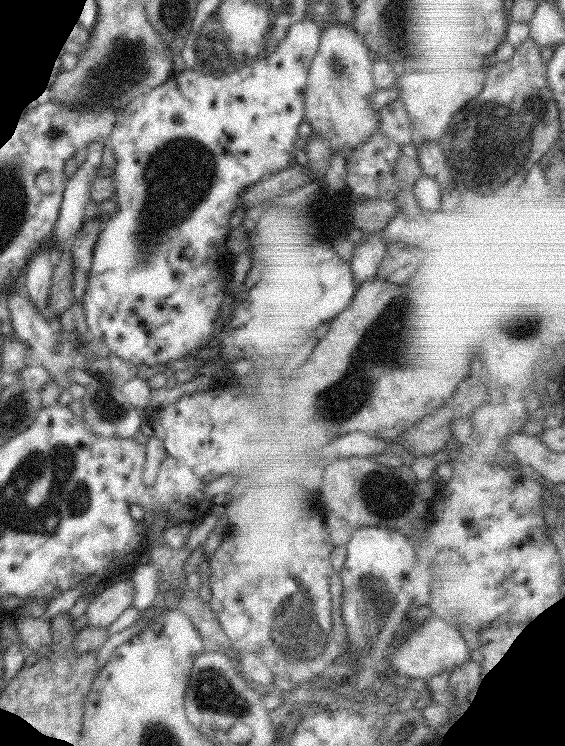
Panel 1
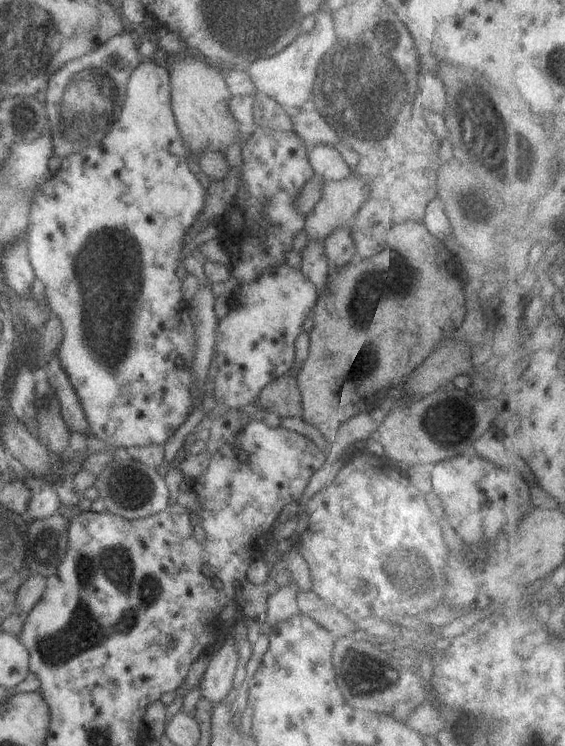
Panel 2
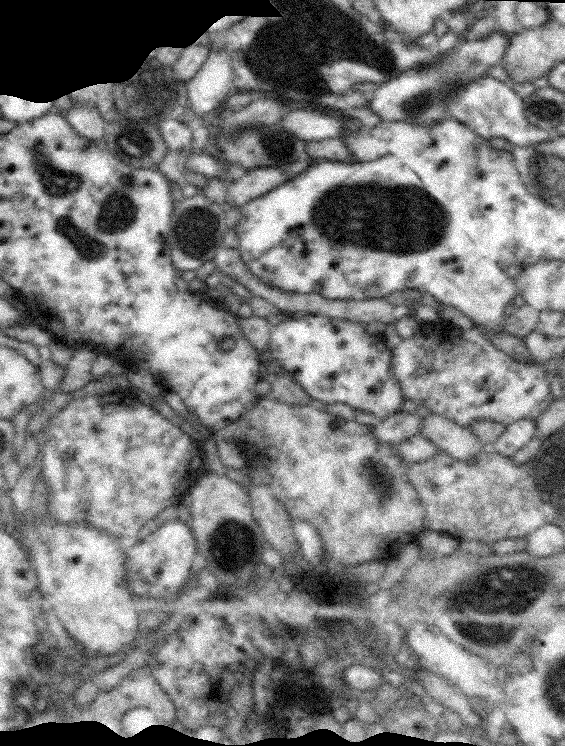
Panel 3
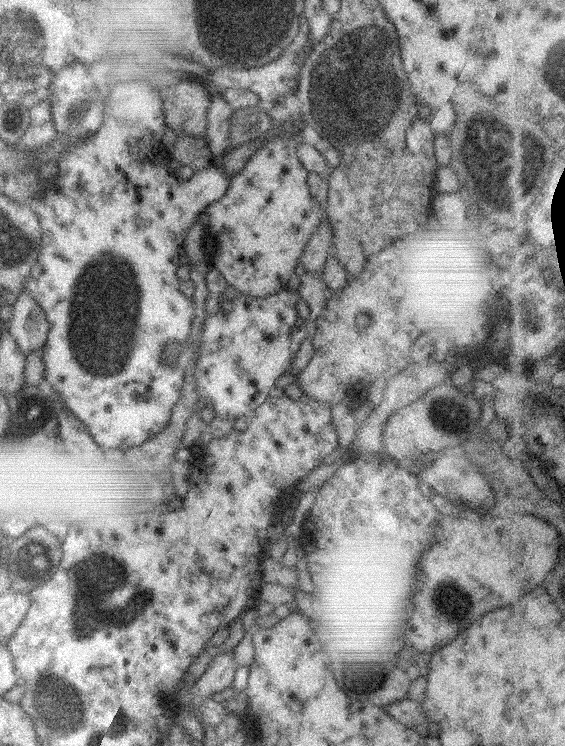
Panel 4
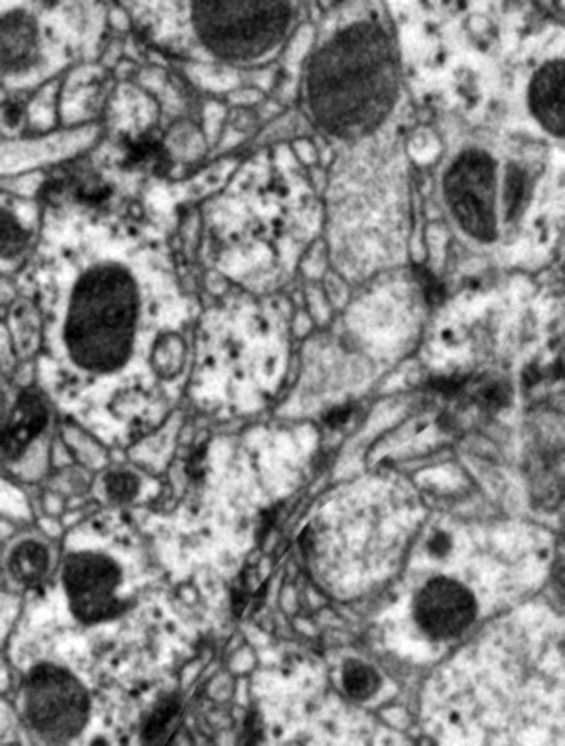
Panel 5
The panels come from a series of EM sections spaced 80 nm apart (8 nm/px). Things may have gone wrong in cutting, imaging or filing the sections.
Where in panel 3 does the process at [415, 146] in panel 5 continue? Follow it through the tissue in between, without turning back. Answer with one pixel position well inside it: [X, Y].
[549, 540]

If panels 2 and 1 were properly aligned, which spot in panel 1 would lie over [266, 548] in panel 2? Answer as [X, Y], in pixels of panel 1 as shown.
[202, 520]

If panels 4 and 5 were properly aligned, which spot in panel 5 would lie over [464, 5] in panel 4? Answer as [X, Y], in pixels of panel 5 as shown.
[464, 1]

